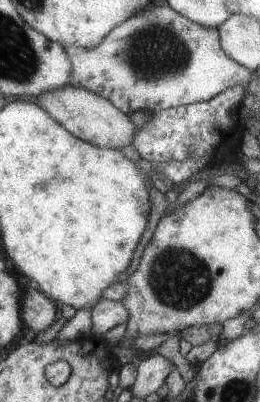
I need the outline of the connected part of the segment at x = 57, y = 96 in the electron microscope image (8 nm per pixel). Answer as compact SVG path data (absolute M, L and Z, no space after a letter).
M70 85L57 91L42 93L37 97L36 102L74 136L105 149L119 150L122 146L133 144L137 135L138 127L130 121L129 115L123 113L109 98L86 89Z

